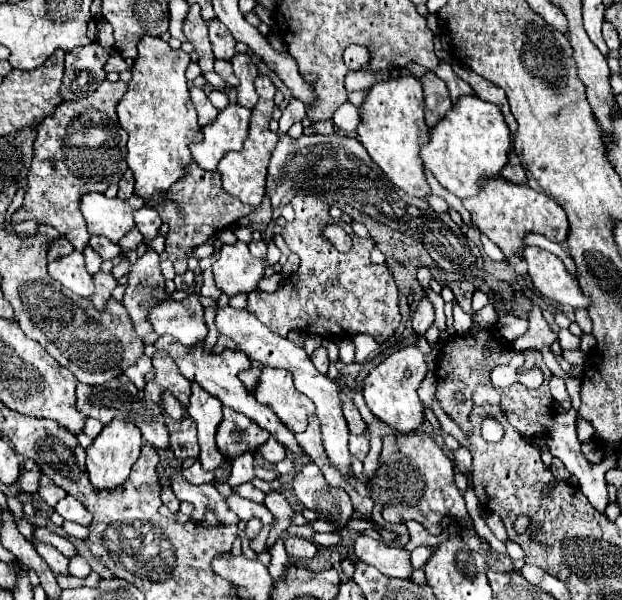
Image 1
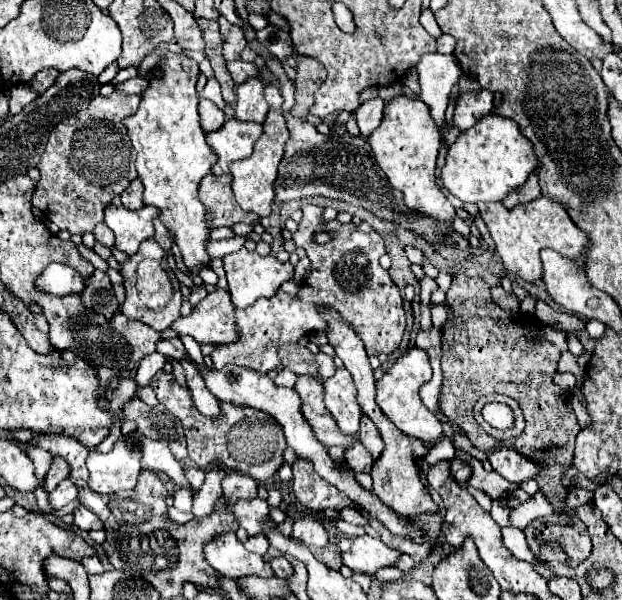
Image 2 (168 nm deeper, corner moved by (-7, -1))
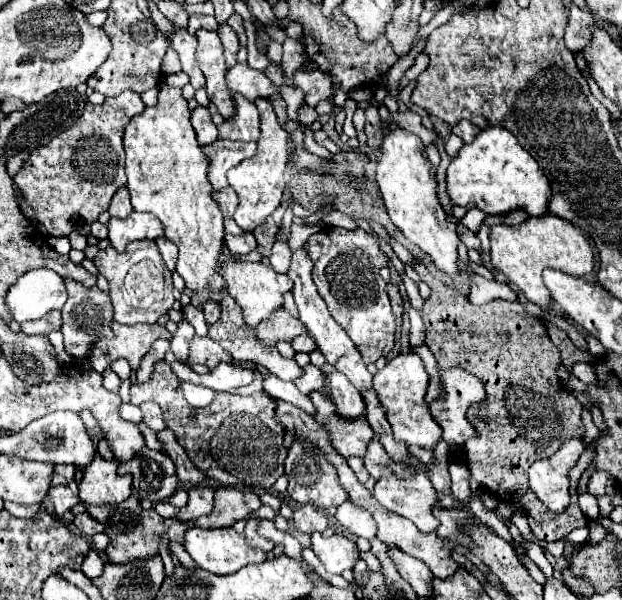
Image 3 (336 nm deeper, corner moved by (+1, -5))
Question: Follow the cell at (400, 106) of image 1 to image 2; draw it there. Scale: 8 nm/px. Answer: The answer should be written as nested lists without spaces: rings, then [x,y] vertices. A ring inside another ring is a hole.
[[[406,95],[392,97],[384,107],[384,117],[380,127],[370,133],[368,143],[380,169],[386,173],[388,181],[404,193],[404,203],[412,211],[448,223],[456,217],[452,203],[446,199],[446,195],[438,189],[434,181],[436,159],[442,145],[442,137],[436,127],[436,121],[430,117],[430,107],[424,101],[420,101],[418,97],[410,99]]]

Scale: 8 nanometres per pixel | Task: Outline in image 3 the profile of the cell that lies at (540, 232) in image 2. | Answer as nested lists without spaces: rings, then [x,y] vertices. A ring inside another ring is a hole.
[[[544,215],[544,219],[526,219],[518,227],[494,225],[490,227],[490,241],[492,265],[502,271],[508,281],[516,283],[524,297],[536,303],[544,315],[552,313],[552,295],[542,283],[542,271],[546,267],[568,273],[572,277],[586,277],[594,271],[594,251],[584,233],[556,215]]]

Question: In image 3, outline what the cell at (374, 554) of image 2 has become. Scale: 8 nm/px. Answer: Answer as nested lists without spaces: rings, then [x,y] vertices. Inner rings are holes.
[[[312,533],[310,539],[310,549],[316,553],[328,573],[342,573],[346,569],[352,569],[358,561],[356,543],[344,535],[324,537],[322,533]]]

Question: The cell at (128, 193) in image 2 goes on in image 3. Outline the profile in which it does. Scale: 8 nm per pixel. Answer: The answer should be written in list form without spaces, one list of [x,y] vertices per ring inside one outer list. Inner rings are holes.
[[[122,187],[120,191],[116,191],[116,195],[112,197],[110,201],[110,207],[108,207],[108,213],[112,217],[118,217],[118,219],[124,219],[132,213],[132,205],[130,205],[130,195],[128,195],[128,189]]]

